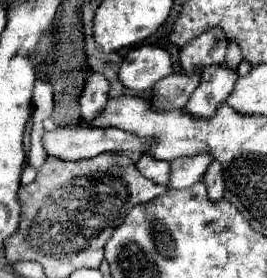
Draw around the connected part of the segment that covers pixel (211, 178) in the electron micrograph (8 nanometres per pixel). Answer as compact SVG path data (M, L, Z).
M212 161L208 171L204 173L204 183L208 187L208 197L210 199L220 199L224 193L224 179L222 179L222 165L218 161Z

